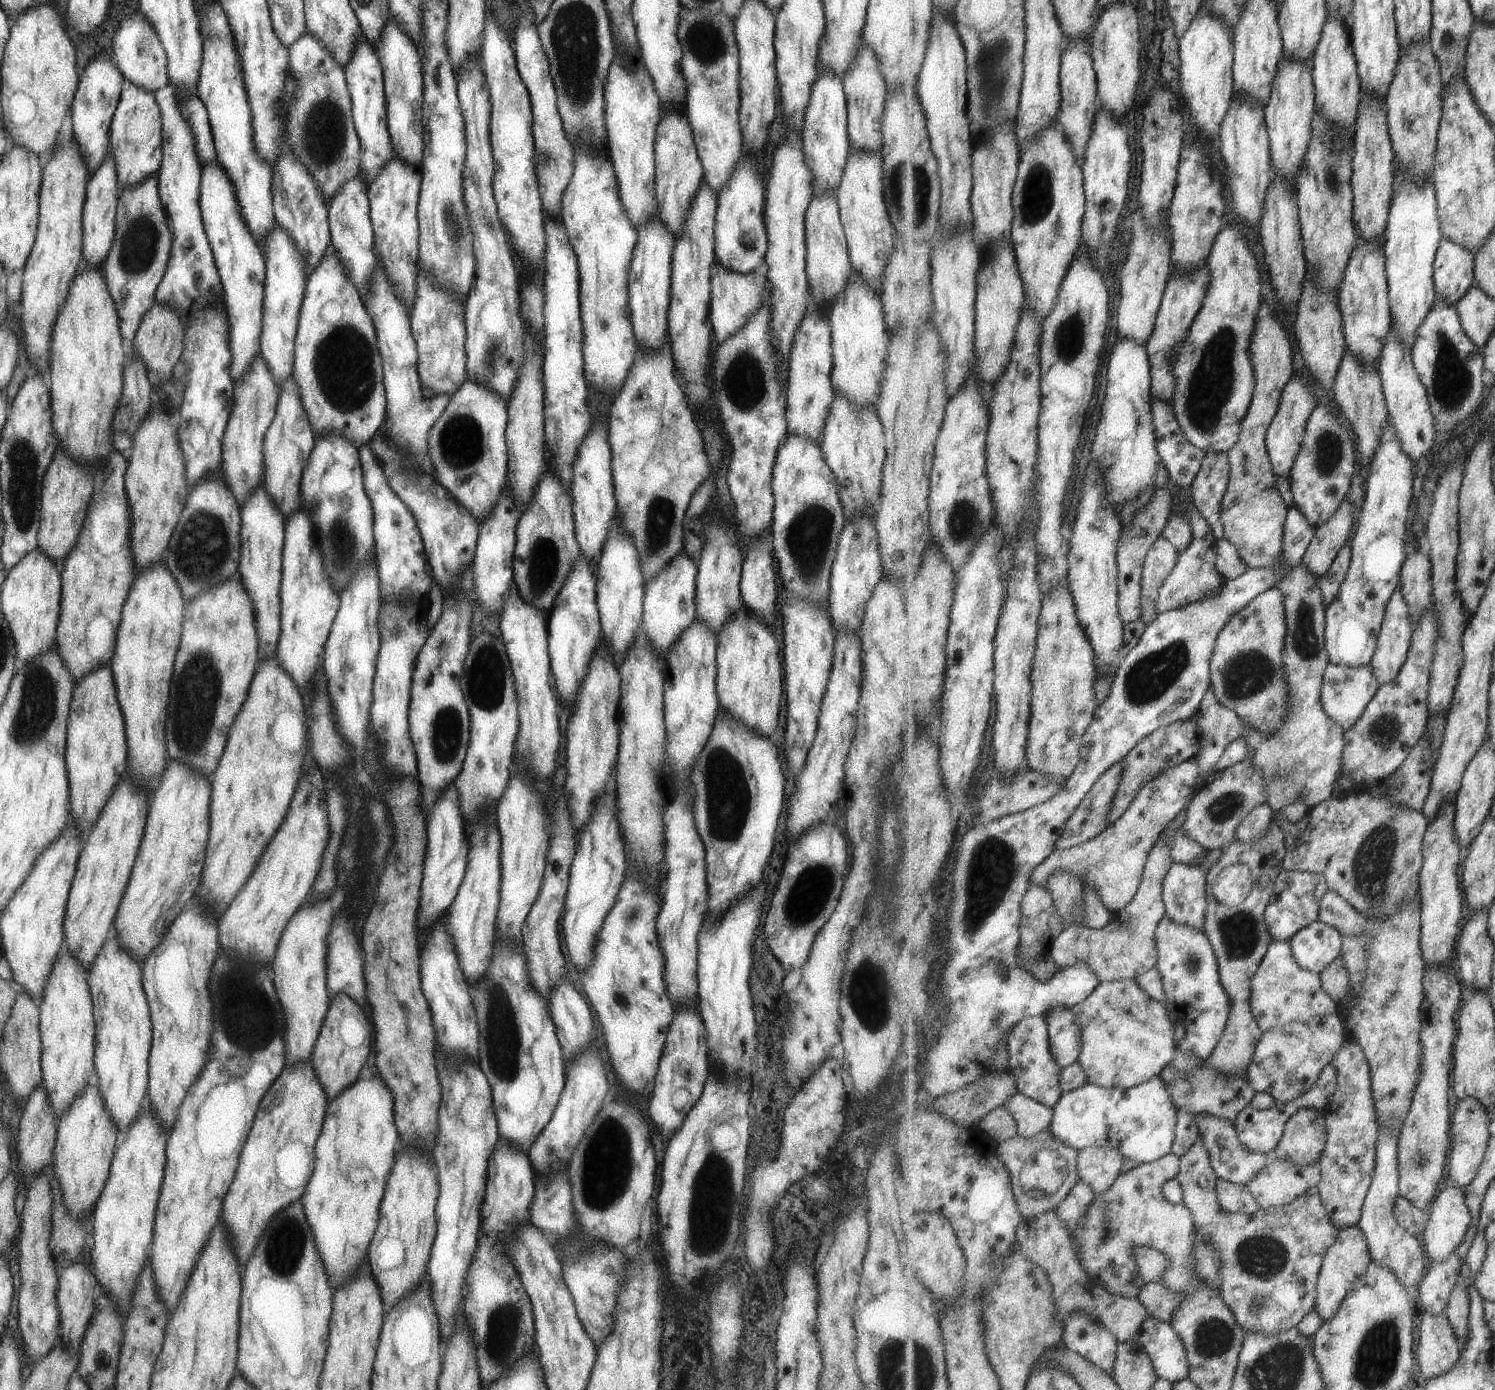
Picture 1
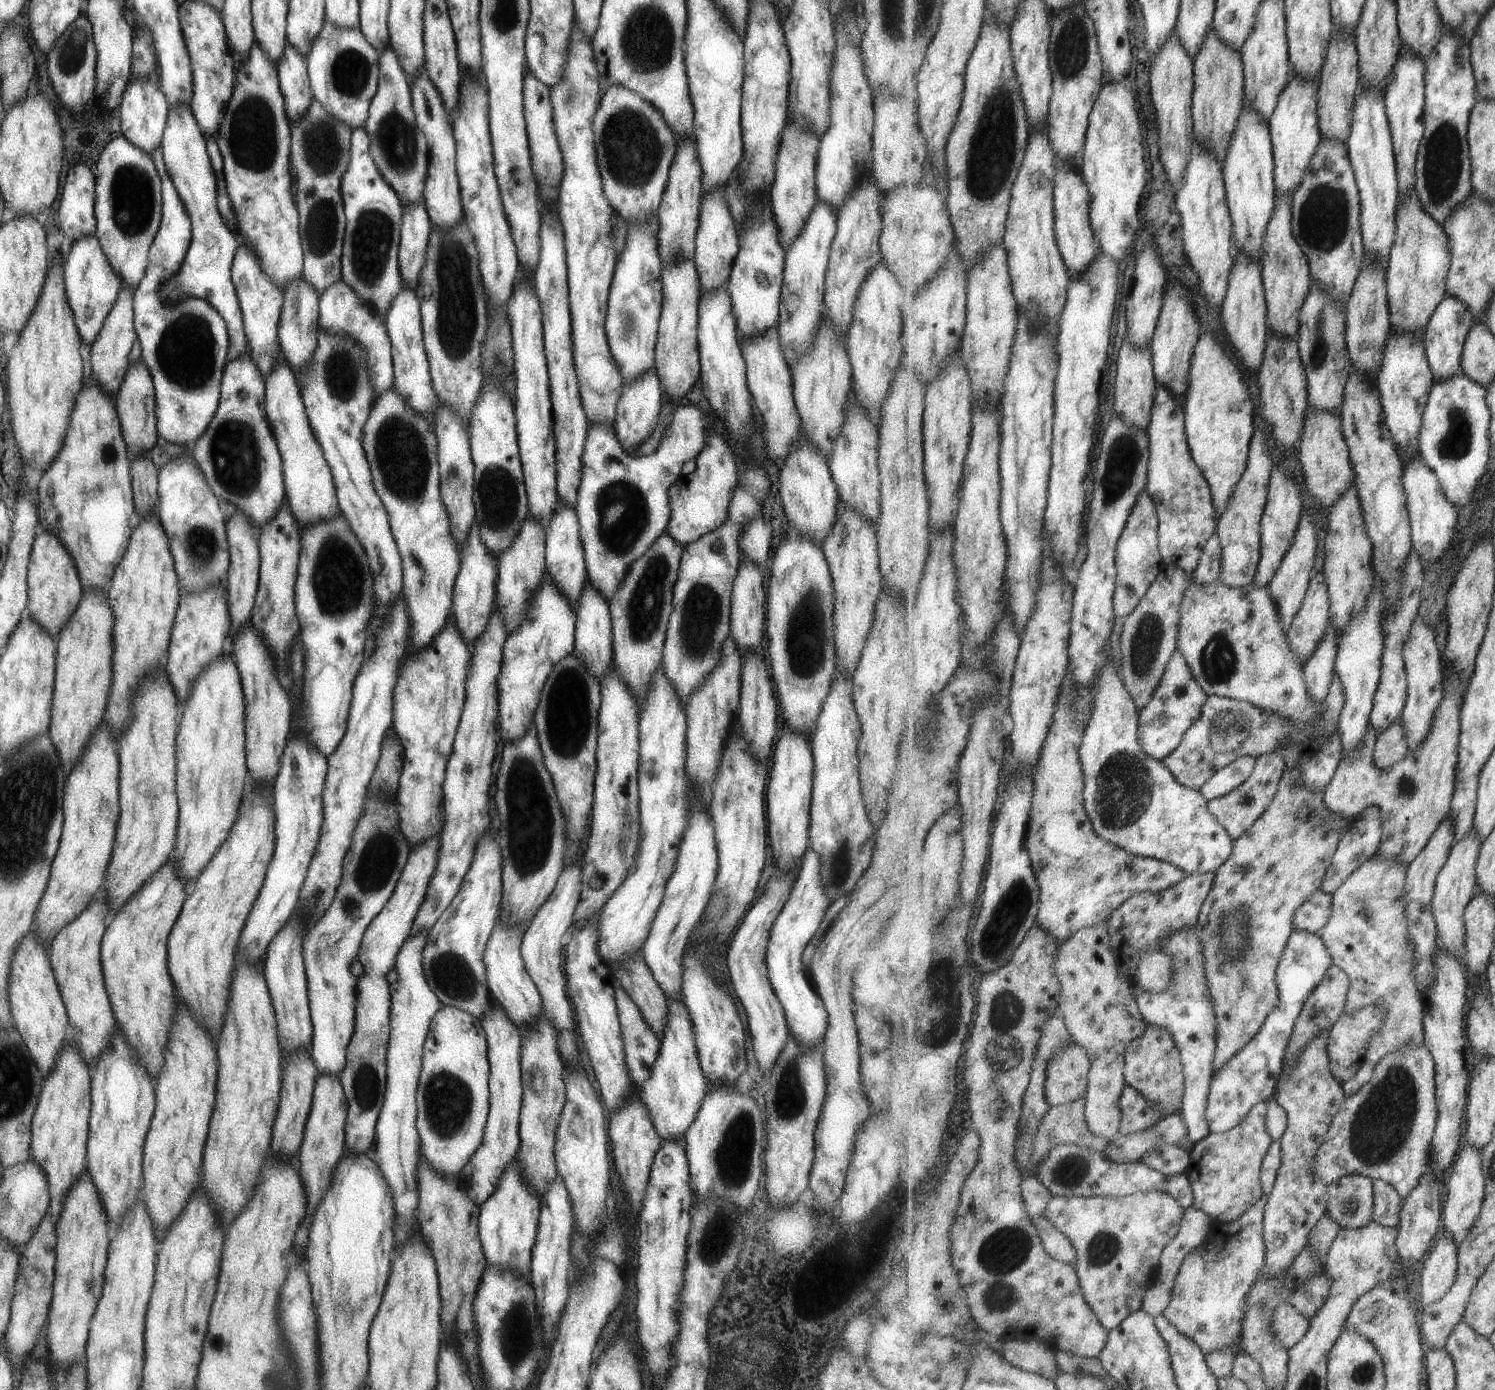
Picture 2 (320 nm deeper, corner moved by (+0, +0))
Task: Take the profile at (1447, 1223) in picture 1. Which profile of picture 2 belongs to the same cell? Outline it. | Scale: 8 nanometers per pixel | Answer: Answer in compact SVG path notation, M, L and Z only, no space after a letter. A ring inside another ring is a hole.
M1441 1236L1430 1257L1423 1263L1420 1280L1420 1304L1423 1309L1450 1292L1458 1276L1459 1247L1449 1236Z

